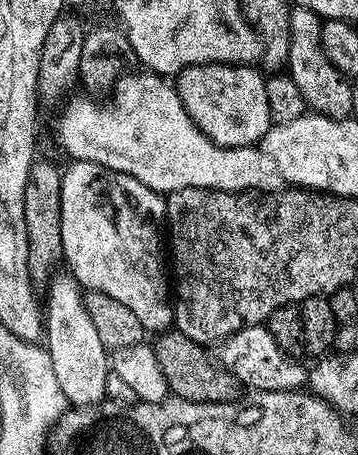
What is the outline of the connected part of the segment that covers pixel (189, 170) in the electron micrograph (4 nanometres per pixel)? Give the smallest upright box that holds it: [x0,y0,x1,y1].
[56,71,286,195]

